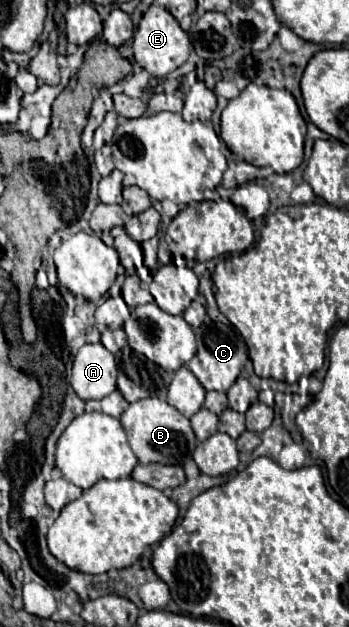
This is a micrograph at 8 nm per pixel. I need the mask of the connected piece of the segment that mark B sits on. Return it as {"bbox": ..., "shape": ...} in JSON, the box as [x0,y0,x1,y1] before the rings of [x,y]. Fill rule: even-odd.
{"bbox":[121,398,197,464],"shape":[[[143,398],[129,404],[129,408],[121,414],[121,424],[127,432],[131,450],[135,452],[141,464],[151,464],[151,462],[181,464],[187,456],[193,454],[197,444],[189,420],[183,414],[179,414],[175,408],[171,408],[171,404],[159,398]]]}

